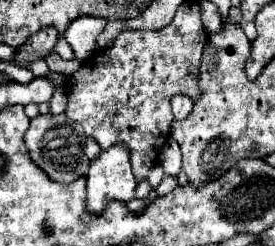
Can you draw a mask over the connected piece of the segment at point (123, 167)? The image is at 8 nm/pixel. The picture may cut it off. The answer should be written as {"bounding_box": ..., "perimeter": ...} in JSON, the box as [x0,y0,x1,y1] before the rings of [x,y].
{"bounding_box":[87,145,135,215],"perimeter":[[[115,145],[101,151],[99,159],[91,161],[87,177],[87,211],[91,215],[101,215],[105,205],[113,199],[135,199],[135,187],[127,147]]]}

